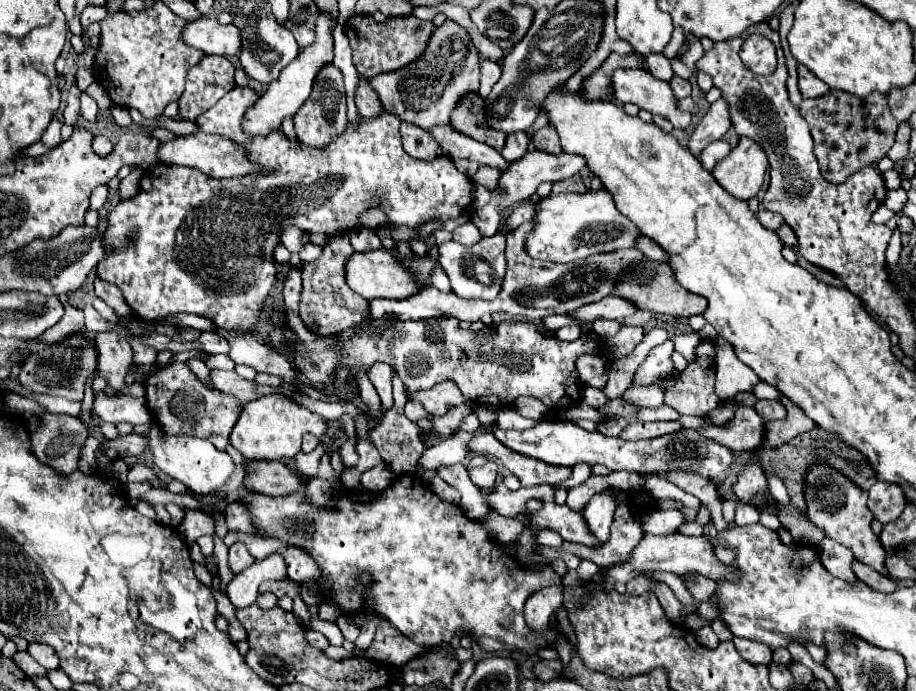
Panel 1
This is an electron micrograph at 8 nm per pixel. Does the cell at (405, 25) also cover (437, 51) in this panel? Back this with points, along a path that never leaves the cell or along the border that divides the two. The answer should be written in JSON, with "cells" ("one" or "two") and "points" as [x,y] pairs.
{"cells":"two","points":[[369,79],[378,74],[401,70],[403,67],[415,62],[415,59],[420,58],[426,52],[427,43],[430,43],[430,38],[435,28]]}

